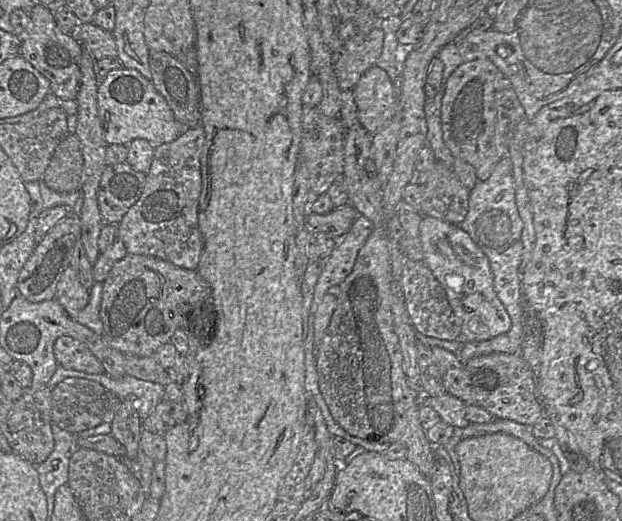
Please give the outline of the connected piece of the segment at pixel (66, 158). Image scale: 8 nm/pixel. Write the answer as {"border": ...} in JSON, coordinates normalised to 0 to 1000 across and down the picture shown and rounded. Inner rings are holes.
{"border":[[[109,255],[92,278],[68,345],[90,369],[129,367],[132,330],[133,298],[129,271],[121,255]]]}

